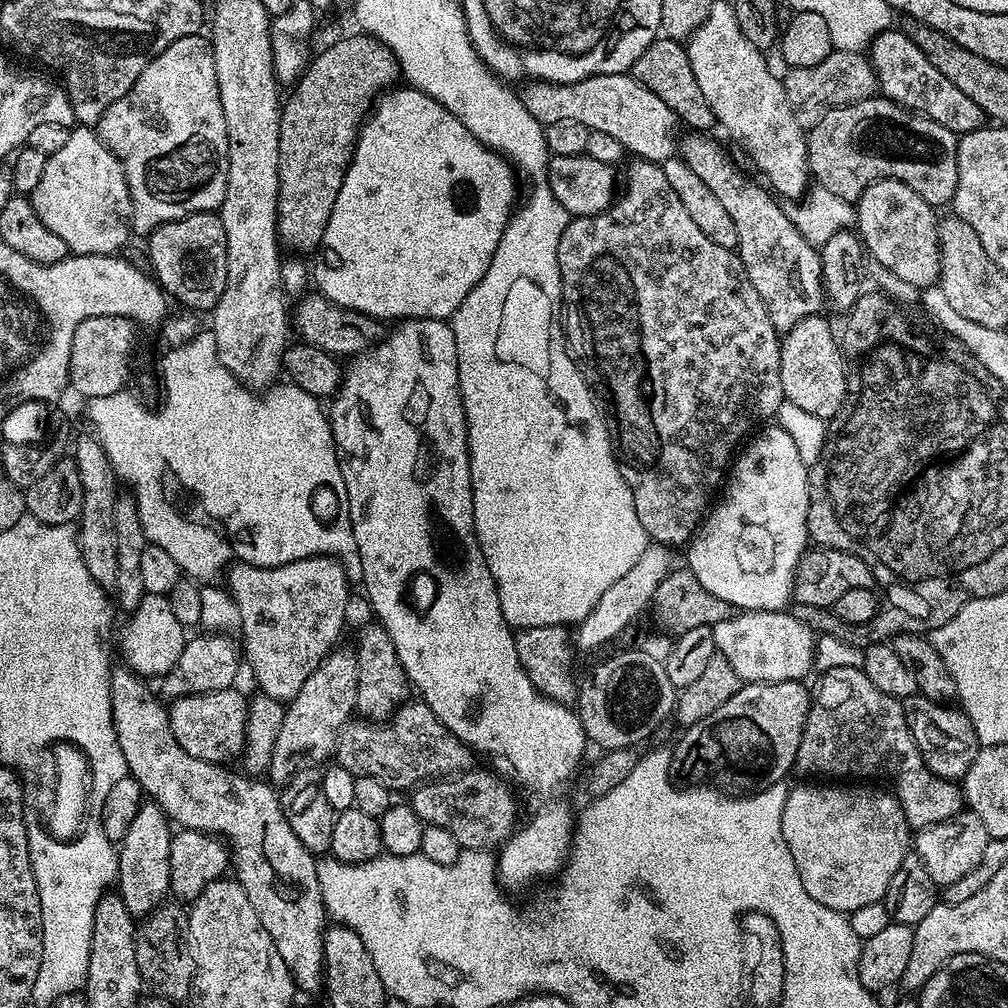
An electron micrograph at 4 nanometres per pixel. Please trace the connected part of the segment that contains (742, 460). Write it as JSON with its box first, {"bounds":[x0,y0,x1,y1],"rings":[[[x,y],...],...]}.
{"bounds":[686,426,806,612],"rings":[[[779,426],[768,427],[763,429],[763,431],[765,430],[764,436],[758,437],[748,449],[745,447],[743,451],[731,461],[730,475],[727,477],[726,487],[723,489],[723,492],[725,491],[724,497],[722,497],[723,492],[719,497],[719,500],[721,499],[720,505],[718,505],[718,500],[715,507],[705,515],[700,527],[696,529],[690,541],[690,547],[687,549],[689,552],[686,567],[689,572],[694,574],[694,578],[698,578],[700,585],[710,594],[722,598],[722,602],[732,605],[733,609],[746,612],[778,612],[781,611],[784,603],[789,603],[790,581],[796,573],[796,561],[799,557],[803,556],[806,551],[806,466],[801,460],[796,459],[794,442],[788,437],[786,430],[782,430]]]}

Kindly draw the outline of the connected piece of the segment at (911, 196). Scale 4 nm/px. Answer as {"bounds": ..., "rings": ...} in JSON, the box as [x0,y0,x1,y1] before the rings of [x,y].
{"bounds":[854,180,940,290],"rings":[[[873,180],[870,186],[866,186],[866,190],[862,190],[862,194],[854,202],[856,209],[856,222],[854,225],[855,231],[858,233],[869,257],[872,256],[885,268],[888,272],[893,272],[898,279],[904,284],[909,284],[912,288],[923,290],[925,288],[933,287],[940,279],[940,247],[938,246],[938,215],[937,209],[933,205],[927,204],[924,199],[918,195],[914,190],[910,190],[910,186],[906,186],[897,180]]]}

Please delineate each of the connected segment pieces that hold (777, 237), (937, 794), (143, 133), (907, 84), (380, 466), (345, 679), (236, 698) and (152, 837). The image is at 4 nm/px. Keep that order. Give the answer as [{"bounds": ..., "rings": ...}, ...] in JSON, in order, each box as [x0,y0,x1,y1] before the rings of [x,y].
[{"bounds":[679,130,826,333],"rings":[[[692,130],[687,133],[689,136],[679,141],[679,155],[706,182],[706,187],[710,189],[710,194],[722,202],[722,207],[726,209],[726,214],[736,227],[736,242],[738,245],[738,255],[744,264],[746,274],[758,290],[762,302],[768,311],[770,322],[774,325],[777,333],[789,332],[795,324],[802,322],[802,318],[817,315],[821,311],[820,307],[825,307],[826,297],[824,295],[824,279],[820,277],[820,253],[794,226],[794,222],[788,217],[787,211],[776,205],[777,197],[763,183],[755,184],[752,180],[747,180],[740,173],[740,168],[728,157],[728,152],[712,137],[712,134],[705,134],[700,130]]]},{"bounds":[795,668,965,829],"rings":[[[833,668],[819,677],[816,689],[810,692],[808,705],[808,725],[804,727],[804,737],[796,755],[795,767],[824,768],[836,760],[836,772],[844,776],[847,772],[861,772],[864,776],[885,776],[894,789],[896,801],[906,814],[909,829],[928,828],[955,816],[965,807],[961,785],[954,780],[943,780],[935,776],[926,766],[924,754],[914,742],[911,730],[904,717],[904,705],[896,697],[884,694],[870,678],[866,678],[863,668]]]},{"bounds":[98,34,228,234],"rings":[[[197,34],[186,38],[178,38],[178,42],[167,45],[166,50],[162,50],[162,54],[155,56],[146,66],[146,70],[142,70],[142,74],[138,74],[138,78],[131,90],[122,98],[118,98],[118,102],[114,102],[110,106],[110,110],[106,110],[106,114],[102,114],[98,125],[98,135],[101,142],[119,158],[120,165],[124,171],[126,186],[132,203],[132,223],[130,228],[133,233],[144,232],[143,234],[150,234],[158,226],[162,226],[166,222],[180,220],[182,217],[189,216],[195,212],[216,212],[226,194],[228,135],[226,134],[226,114],[222,114],[222,102],[218,94],[218,74],[214,74],[214,54],[212,53],[209,37],[204,34]]]},{"bounds":[870,30,986,134],"rings":[[[889,30],[878,34],[870,45],[870,59],[872,68],[876,71],[878,92],[885,100],[892,100],[903,108],[912,112],[919,112],[921,116],[938,122],[938,126],[946,126],[946,130],[957,134],[973,132],[985,123],[986,117],[978,106],[967,94],[962,94],[950,78],[945,78],[914,46],[907,31]]]},{"bounds":[330,320,586,893],"rings":[[[402,320],[396,328],[387,333],[375,348],[367,348],[357,356],[347,361],[342,372],[340,387],[336,395],[331,397],[330,423],[332,425],[332,443],[336,457],[340,460],[342,478],[346,482],[348,495],[348,517],[352,523],[352,533],[356,543],[356,553],[360,556],[360,580],[364,584],[364,592],[368,595],[368,604],[376,611],[375,619],[381,628],[386,630],[390,642],[394,642],[394,650],[398,654],[398,662],[408,675],[409,685],[418,691],[419,699],[453,732],[473,753],[488,756],[491,771],[495,775],[511,782],[517,789],[528,794],[528,821],[521,823],[512,835],[499,845],[496,860],[496,874],[501,889],[509,893],[520,892],[531,886],[535,880],[544,880],[547,876],[555,877],[568,862],[568,853],[572,850],[572,834],[574,831],[574,812],[568,809],[564,801],[564,783],[576,772],[580,759],[584,756],[586,737],[579,715],[572,712],[567,703],[552,700],[536,689],[530,682],[528,672],[522,666],[516,649],[516,636],[508,627],[502,614],[502,602],[498,602],[498,586],[494,582],[494,574],[490,574],[490,566],[486,566],[486,558],[478,546],[478,538],[474,530],[474,502],[470,486],[470,462],[468,461],[468,427],[464,417],[464,403],[460,397],[458,382],[458,350],[454,342],[451,323],[443,320]]]},{"bounds":[267,647,358,786],"rings":[[[337,647],[316,667],[314,674],[306,678],[302,690],[285,707],[282,730],[274,742],[272,757],[268,763],[267,775],[273,785],[279,786],[295,772],[320,764],[331,757],[344,725],[353,719],[358,694],[358,666],[356,654],[351,647]]]},{"bounds":[168,687,246,765],"rings":[[[235,687],[218,689],[197,696],[173,699],[168,708],[168,725],[178,746],[194,758],[202,758],[211,764],[223,765],[224,760],[237,759],[244,742],[246,696]]]},{"bounds":[115,803,174,918],"rings":[[[141,803],[134,820],[118,842],[118,870],[115,887],[133,918],[147,918],[165,903],[170,892],[170,842],[174,832],[157,804]]]}]

